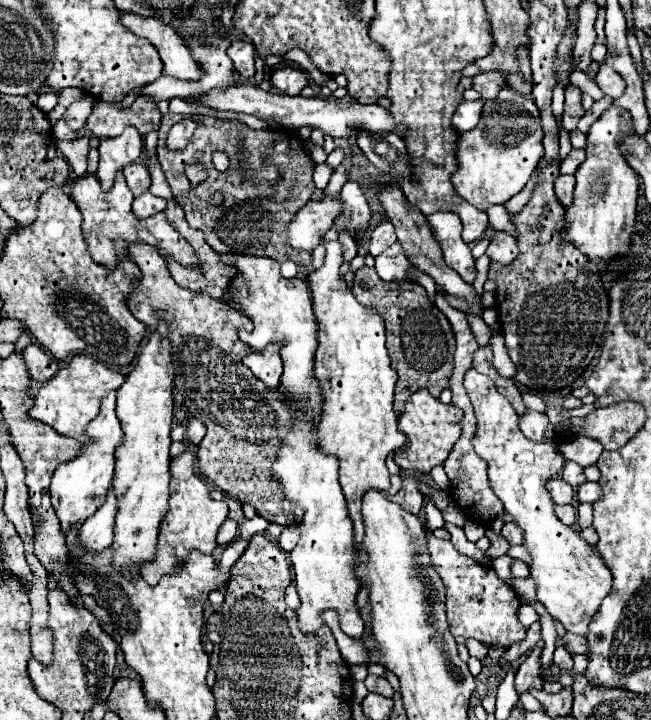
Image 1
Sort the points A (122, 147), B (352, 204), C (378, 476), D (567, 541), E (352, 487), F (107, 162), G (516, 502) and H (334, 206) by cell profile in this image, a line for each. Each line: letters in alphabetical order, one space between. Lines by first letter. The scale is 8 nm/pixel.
A F
B
C E
D G
H

